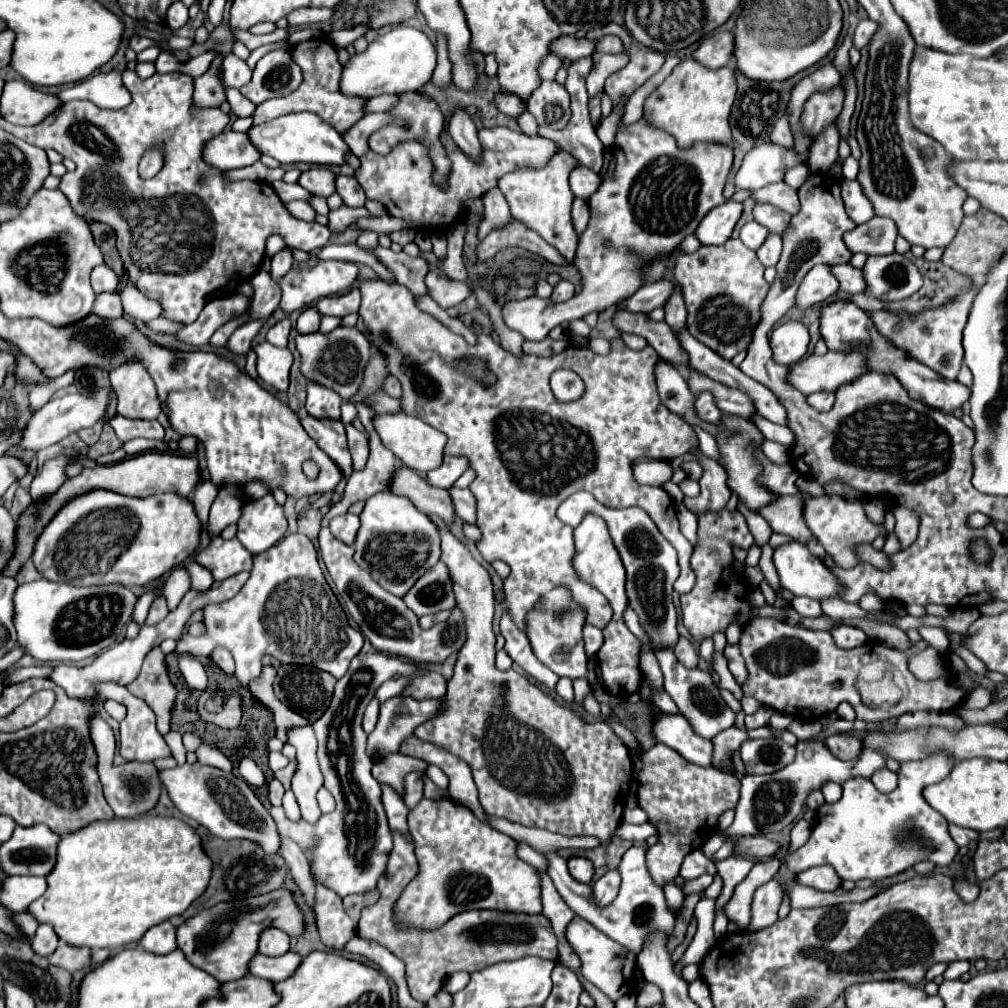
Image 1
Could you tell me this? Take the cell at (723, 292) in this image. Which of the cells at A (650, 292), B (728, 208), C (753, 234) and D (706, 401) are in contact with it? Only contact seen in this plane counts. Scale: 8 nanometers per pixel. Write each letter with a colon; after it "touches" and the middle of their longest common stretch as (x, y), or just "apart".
A: touches (679, 284)
B: touches (716, 244)
C: touches (746, 245)
D: apart

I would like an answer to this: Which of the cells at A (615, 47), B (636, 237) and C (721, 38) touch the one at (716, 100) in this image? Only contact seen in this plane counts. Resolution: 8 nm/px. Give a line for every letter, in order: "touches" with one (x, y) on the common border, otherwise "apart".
A: apart
B: touches (676, 142)
C: touches (709, 67)

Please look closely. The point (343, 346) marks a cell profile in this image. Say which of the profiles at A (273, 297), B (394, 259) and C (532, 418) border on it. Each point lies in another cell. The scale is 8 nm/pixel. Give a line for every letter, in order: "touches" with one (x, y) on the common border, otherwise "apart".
A: apart
B: apart
C: touches (370, 338)

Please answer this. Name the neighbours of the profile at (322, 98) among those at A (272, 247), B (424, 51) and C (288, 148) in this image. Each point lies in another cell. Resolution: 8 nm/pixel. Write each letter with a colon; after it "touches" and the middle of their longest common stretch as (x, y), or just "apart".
A: apart
B: touches (342, 92)
C: touches (302, 111)

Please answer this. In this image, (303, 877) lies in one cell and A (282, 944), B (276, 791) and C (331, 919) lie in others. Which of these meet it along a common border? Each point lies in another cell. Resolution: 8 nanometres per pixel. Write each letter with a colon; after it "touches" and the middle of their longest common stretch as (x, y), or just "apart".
A: apart
B: apart
C: touches (315, 897)

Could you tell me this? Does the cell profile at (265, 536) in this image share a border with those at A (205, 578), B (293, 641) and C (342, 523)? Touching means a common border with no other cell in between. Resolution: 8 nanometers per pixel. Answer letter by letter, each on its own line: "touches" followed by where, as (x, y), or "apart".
A: apart
B: touches (270, 547)
C: apart

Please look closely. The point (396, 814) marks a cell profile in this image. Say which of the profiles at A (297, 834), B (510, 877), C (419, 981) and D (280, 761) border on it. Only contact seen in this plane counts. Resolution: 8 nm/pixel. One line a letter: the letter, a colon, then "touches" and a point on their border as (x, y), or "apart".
A: touches (384, 808)
B: touches (407, 824)
C: touches (400, 834)
D: apart

